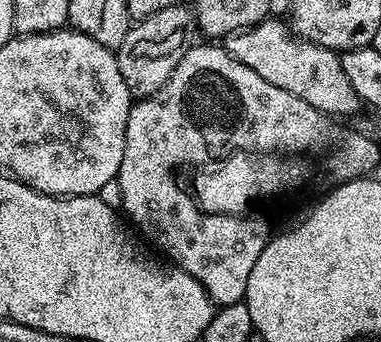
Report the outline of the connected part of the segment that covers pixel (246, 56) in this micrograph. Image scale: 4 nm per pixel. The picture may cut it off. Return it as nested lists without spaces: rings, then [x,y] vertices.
[[[274,18],[263,20],[252,28],[236,32],[226,41],[225,47],[229,55],[261,74],[265,82],[273,82],[273,86],[289,90],[289,94],[297,94],[297,98],[309,102],[309,106],[321,110],[327,116],[351,116],[361,108],[357,90],[353,90],[353,82],[345,78],[340,53],[302,40],[284,21],[282,24]]]

